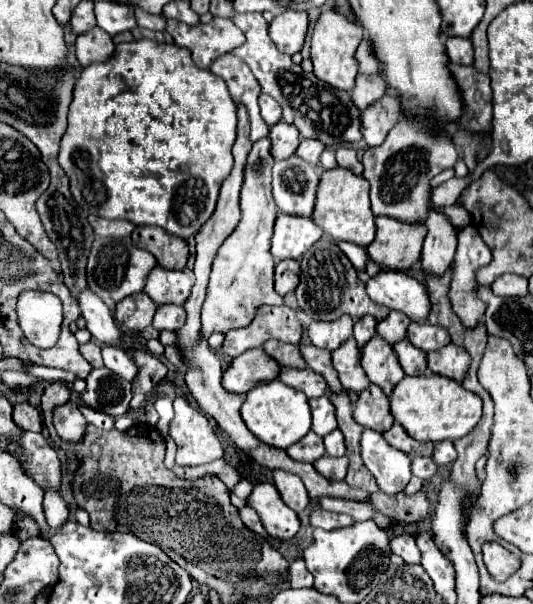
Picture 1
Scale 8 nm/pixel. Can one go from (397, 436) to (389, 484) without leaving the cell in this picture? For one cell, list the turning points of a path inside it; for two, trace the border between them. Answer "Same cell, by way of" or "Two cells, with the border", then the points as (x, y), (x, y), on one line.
Two cells, with the border (383, 433), (384, 439), (393, 448), (397, 448), (397, 450), (406, 452), (412, 459)

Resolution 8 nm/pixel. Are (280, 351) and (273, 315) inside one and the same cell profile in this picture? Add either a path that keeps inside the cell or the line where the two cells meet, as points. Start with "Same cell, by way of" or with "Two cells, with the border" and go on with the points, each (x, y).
Two cells, with the border (262, 347), (262, 345), (265, 342), (267, 342), (267, 340), (272, 340), (273, 338), (276, 338), (281, 342), (300, 345)

